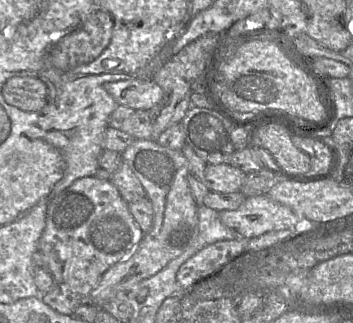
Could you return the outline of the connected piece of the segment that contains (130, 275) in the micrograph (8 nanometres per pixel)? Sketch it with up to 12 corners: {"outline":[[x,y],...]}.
{"outline":[[135,139],[121,154],[151,201],[150,231],[90,293],[101,307],[196,239],[181,150]]}

